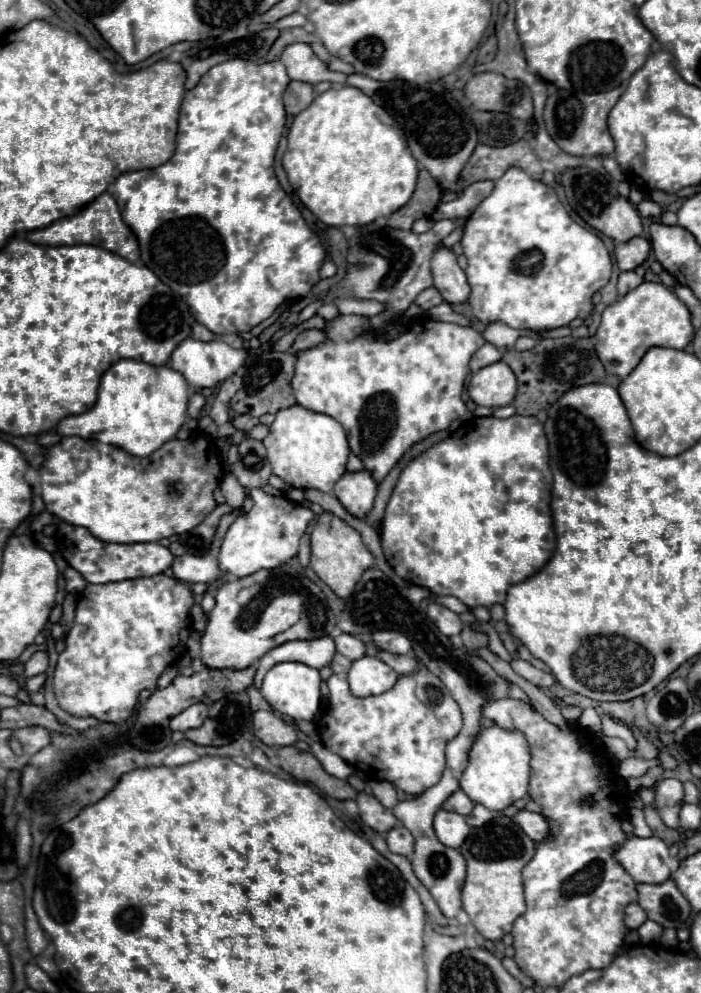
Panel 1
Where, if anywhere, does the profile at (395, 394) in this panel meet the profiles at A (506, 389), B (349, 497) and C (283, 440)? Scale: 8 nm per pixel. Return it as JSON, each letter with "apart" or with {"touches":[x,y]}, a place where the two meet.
{"A":{"touches":[465,383]},"B":{"touches":[371,474]},"C":{"touches":[331,417]}}

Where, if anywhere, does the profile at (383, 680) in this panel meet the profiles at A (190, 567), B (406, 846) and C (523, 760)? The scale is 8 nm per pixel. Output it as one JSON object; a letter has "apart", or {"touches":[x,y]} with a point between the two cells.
{"A":"apart","B":"apart","C":"apart"}

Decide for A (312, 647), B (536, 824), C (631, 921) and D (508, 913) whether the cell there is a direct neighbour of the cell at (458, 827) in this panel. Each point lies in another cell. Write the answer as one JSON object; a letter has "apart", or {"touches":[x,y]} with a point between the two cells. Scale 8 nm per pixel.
{"A":"apart","B":"apart","C":"apart","D":{"touches":[465,838]}}

